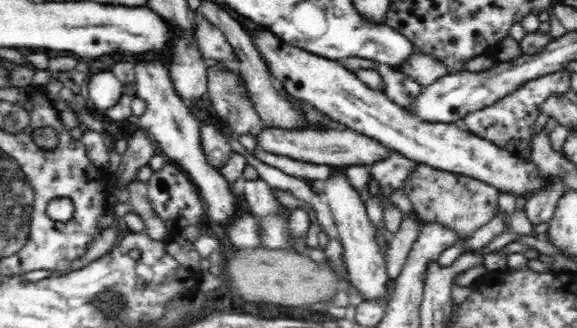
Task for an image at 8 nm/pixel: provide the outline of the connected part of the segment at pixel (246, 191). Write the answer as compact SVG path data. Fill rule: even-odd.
M258 177L258 183L242 182L239 194L246 198L250 212L254 212L260 218L261 241L256 247L250 248L266 248L266 249L295 249L298 241L305 243L309 225L310 217L308 214L294 209L286 208L280 203L276 194L273 192L271 185Z

